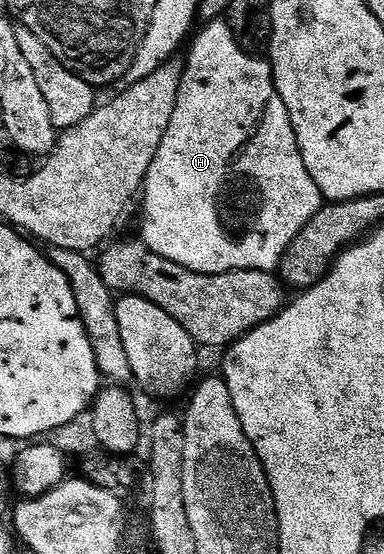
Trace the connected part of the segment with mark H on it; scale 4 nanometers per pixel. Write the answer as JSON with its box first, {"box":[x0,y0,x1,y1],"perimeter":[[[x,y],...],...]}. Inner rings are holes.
{"box":[141,20,325,274],"perimeter":[[[211,20],[195,38],[191,51],[185,57],[181,88],[177,92],[177,108],[173,108],[173,120],[169,120],[169,128],[157,148],[157,156],[153,156],[153,164],[149,164],[147,178],[143,181],[141,202],[143,198],[143,234],[141,241],[157,256],[165,256],[165,260],[173,260],[173,264],[181,264],[181,268],[189,268],[198,274],[224,274],[234,270],[274,271],[283,258],[284,252],[293,244],[297,232],[313,220],[313,216],[325,205],[322,192],[313,184],[313,176],[309,176],[309,168],[305,168],[305,160],[299,151],[297,136],[293,124],[289,120],[289,112],[281,100],[275,87],[275,79],[271,76],[271,63],[263,62],[254,53],[243,49],[231,27],[223,20]]]}

